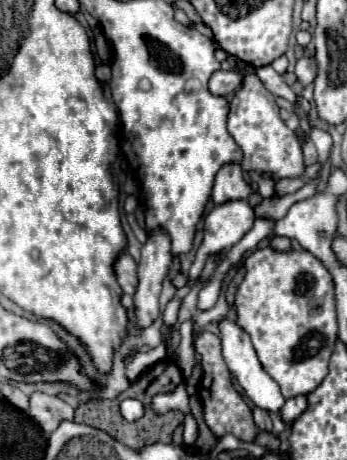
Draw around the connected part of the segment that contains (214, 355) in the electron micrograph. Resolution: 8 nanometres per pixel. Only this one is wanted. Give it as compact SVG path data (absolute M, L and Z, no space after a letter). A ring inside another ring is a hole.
M203 331L201 335L197 335L193 347L201 355L203 375L199 381L199 397L203 403L203 419L207 423L207 427L213 431L213 435L217 439L221 439L227 433L235 433L239 441L253 443L257 437L257 427L253 423L253 415L251 415L249 405L243 401L241 393L231 383L231 373L223 361L223 353L221 353L221 345L219 345L219 335Z

